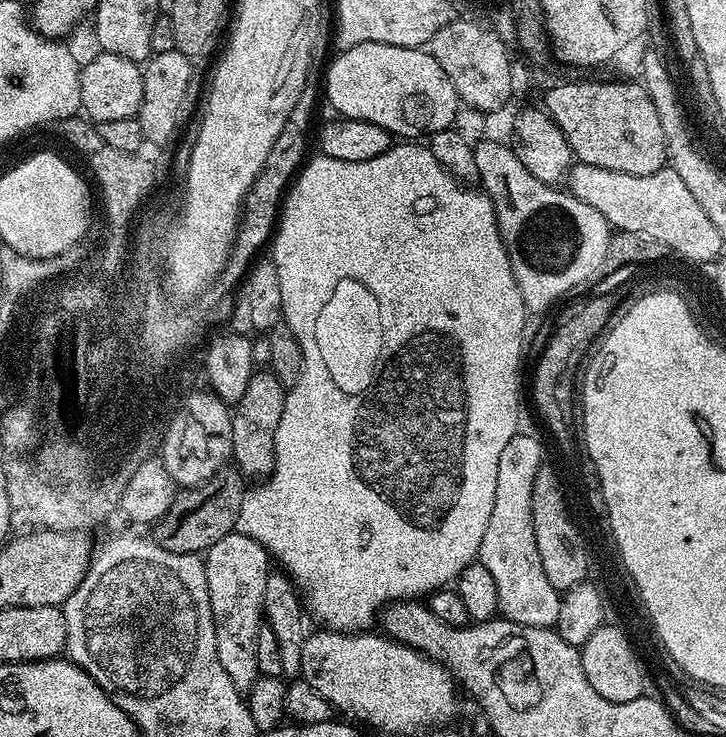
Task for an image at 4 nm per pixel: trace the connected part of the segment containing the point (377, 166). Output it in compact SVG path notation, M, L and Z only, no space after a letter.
M396 142L387 148L378 158L366 158L366 162L342 162L323 154L309 159L301 167L298 175L293 179L283 201L278 217L278 223L274 229L274 235L270 240L272 256L270 262L278 270L278 286L282 286L282 306L284 307L283 323L296 335L302 346L302 358L304 359L304 372L300 375L299 382L292 388L287 389L284 398L284 409L282 410L282 422L278 422L278 434L276 435L276 464L272 467L271 476L261 479L259 482L245 491L242 498L242 506L238 510L235 531L246 534L258 542L268 552L273 561L276 560L281 569L287 572L293 581L297 593L302 597L303 607L307 615L317 620L317 625L333 632L362 632L371 629L377 623L378 613L385 604L392 604L396 600L415 600L427 598L433 592L439 592L441 588L449 587L459 576L466 566L470 566L479 557L482 538L486 535L486 526L490 523L490 514L494 514L494 489L498 483L498 458L502 458L502 450L506 450L506 442L514 438L521 431L520 428L520 355L524 352L524 316L526 309L522 302L522 294L518 290L518 282L514 282L514 270L510 266L508 251L500 231L496 225L494 206L490 198L482 190L461 182L455 176L451 176L434 158L431 147L424 148L420 142Z

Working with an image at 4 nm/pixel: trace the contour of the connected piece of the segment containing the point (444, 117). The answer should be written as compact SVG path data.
M366 42L343 49L339 54L341 56L328 68L328 100L336 111L333 113L349 120L374 122L374 126L382 126L396 138L428 138L432 133L446 130L457 123L456 111L462 108L460 96L454 82L446 76L446 71L438 66L428 50Z

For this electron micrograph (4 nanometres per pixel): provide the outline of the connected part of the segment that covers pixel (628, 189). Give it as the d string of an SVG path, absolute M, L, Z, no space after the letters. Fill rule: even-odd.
M576 162L569 169L566 183L568 183L566 184L567 191L571 192L572 196L578 198L579 201L586 202L588 206L594 206L613 229L640 235L658 236L658 238L666 240L668 244L676 246L688 257L693 257L693 259L704 257L704 220L707 218L706 212L696 202L696 198L692 196L692 192L686 187L677 172L668 174L668 166L666 166L666 174L661 174L658 171L658 176L654 174L654 178L651 178L650 175L622 174L612 170L602 170L602 166L590 166L589 164Z

